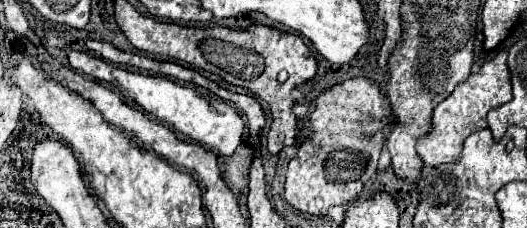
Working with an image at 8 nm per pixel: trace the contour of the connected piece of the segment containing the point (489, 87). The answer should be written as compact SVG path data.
M499 51L491 61L487 61L477 73L471 73L465 83L459 83L459 87L441 101L433 111L433 129L429 135L419 139L417 151L419 157L425 161L425 165L437 167L443 163L455 163L459 161L459 153L463 149L465 139L487 127L487 113L497 107L511 101L511 81L509 81L509 69L507 69L507 51Z

